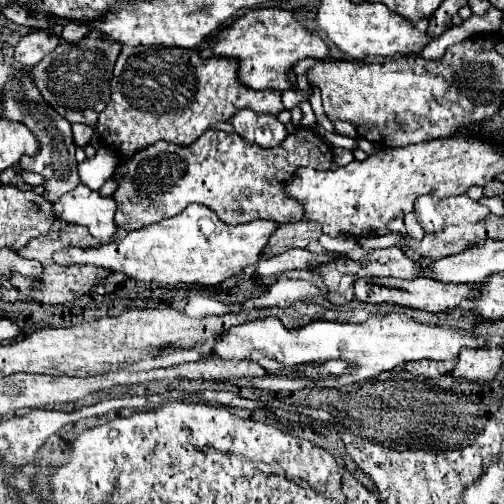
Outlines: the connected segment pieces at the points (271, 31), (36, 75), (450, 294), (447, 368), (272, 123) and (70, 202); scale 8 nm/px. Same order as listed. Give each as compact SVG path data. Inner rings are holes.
M259 8L249 10L231 26L227 26L225 38L221 38L215 46L201 50L201 56L235 56L239 58L239 78L243 84L255 90L275 88L283 92L291 88L289 72L293 66L303 58L325 60L329 56L329 46L315 30L301 24L293 12L281 8Z
M91 30L75 44L59 44L51 54L47 54L37 66L29 70L29 76L43 94L43 100L47 100L47 104L51 104L51 108L55 108L55 112L59 112L67 122L81 122L95 130L97 116L111 98L111 72L119 52L119 44L107 44L99 32Z
M383 278L383 280L355 280L355 294L361 302L371 304L401 304L415 310L429 310L429 312L447 312L459 306L461 300L469 300L477 296L475 286L471 284L445 284L439 280L429 278L415 278L415 280L395 280L395 278Z
M419 360L419 362L407 362L405 370L411 374L417 374L421 378L437 378L441 374L447 374L455 368L457 360L445 360L445 362L435 362L435 360Z
M239 110L229 120L229 124L235 128L235 132L243 140L247 140L251 144L259 144L261 148L279 146L287 138L285 126L277 120L277 116L269 116L269 114Z
M83 184L63 194L53 204L53 212L55 212L55 218L63 222L85 226L89 234L99 242L107 242L115 238L115 232L117 232L117 224L113 220L115 200L105 198L99 192L85 188Z

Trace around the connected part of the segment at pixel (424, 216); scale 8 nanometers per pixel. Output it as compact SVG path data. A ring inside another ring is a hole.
M461 194L457 198L445 198L445 200L433 196L421 196L415 202L415 216L425 232L437 232L449 224L463 222L463 220L477 222L483 220L487 214L489 208L471 200L467 194Z

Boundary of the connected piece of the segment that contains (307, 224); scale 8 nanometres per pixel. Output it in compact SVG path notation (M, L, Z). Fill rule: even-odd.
M311 220L281 224L277 228L277 232L271 236L271 240L263 252L263 258L279 256L291 248L305 248L309 242L317 240L321 234L323 234L323 230L319 228L319 224L315 224Z

